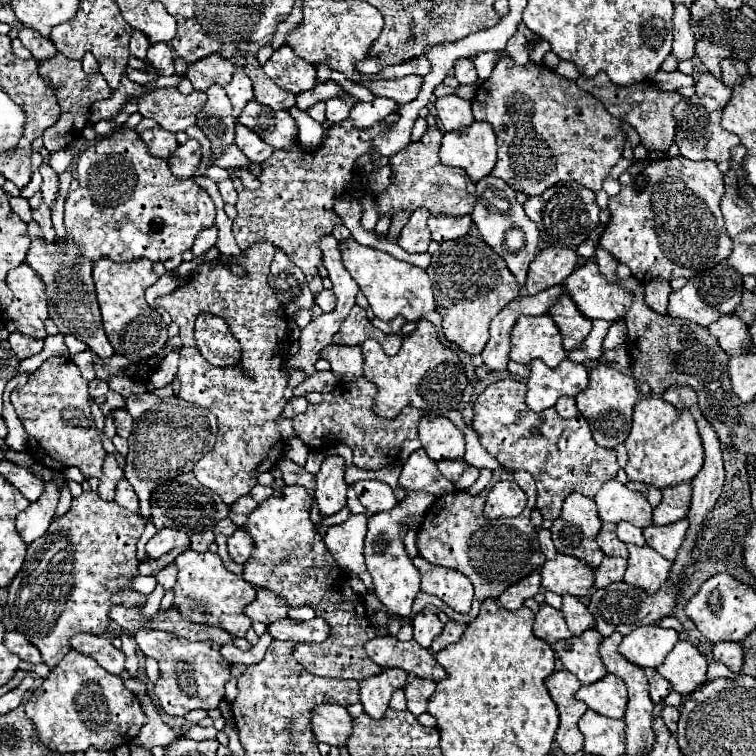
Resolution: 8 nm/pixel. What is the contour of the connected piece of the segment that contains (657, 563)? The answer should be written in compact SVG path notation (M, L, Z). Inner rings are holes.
M629 545L629 565L625 571L625 583L647 591L649 595L657 593L665 579L669 577L671 561L663 559L655 549L643 545L643 547L631 547Z

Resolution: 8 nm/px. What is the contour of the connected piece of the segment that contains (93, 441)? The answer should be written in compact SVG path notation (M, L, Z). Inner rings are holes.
M57 355L45 359L43 365L29 375L27 385L11 393L11 403L29 435L27 453L35 461L55 471L79 467L85 479L99 479L107 453L101 445L101 437L91 415L87 381L81 377L79 367L71 359Z

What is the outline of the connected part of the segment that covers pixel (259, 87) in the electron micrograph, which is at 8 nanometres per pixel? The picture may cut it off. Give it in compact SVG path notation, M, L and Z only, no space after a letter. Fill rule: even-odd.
M247 55L247 65L243 67L245 75L253 81L253 93L255 93L255 101L261 105L267 105L275 111L279 109L291 109L295 105L295 95L281 89L279 85L275 85L261 69L261 65L257 63L255 55Z

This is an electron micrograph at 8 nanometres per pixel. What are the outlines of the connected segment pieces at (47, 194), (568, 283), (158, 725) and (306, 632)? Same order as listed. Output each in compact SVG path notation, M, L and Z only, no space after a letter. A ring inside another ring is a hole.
M43 163L43 165L39 167L39 171L41 171L41 177L43 177L43 187L41 187L41 191L43 191L43 201L45 201L49 207L53 207L55 197L57 197L57 191L59 191L57 173L55 173L47 163Z
M587 261L585 265L577 267L565 281L563 281L563 289L565 293L573 299L573 303L577 305L577 309L581 311L581 315L585 315L587 319L595 321L595 319L603 319L603 321L619 321L625 317L625 313L629 311L631 307L631 301L633 301L633 293L627 291L625 287L621 285L615 285L611 283L601 271L599 267L595 265L595 261Z
M141 695L139 701L141 701L143 711L147 713L149 721L147 721L147 727L143 727L143 731L139 731L139 735L129 745L139 745L143 749L153 749L157 745L163 745L163 747L171 745L177 739L177 735L171 731L169 725L165 725L161 721L151 697L149 695Z
M289 617L279 619L273 625L269 625L267 631L271 633L273 639L295 641L295 643L317 643L325 641L329 635L327 623L323 623L323 619L319 617L313 617L309 621L291 621Z

